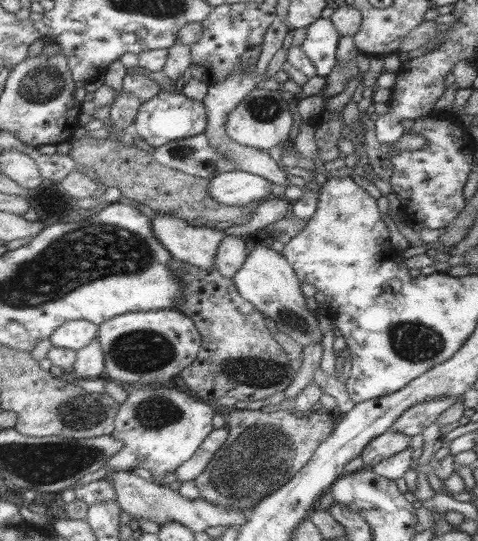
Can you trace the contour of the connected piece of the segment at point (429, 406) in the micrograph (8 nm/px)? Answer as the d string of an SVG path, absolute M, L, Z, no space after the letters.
M462 397L434 398L417 403L415 406L403 411L403 414L391 425L391 431L404 433L409 437L417 435L430 423L436 422L437 417L459 399L462 399Z

